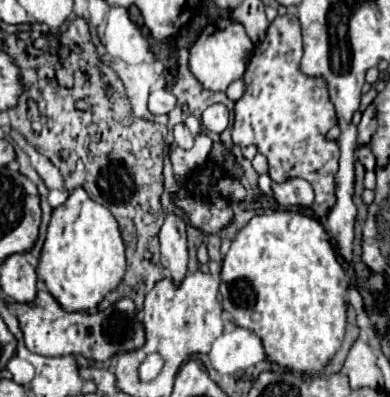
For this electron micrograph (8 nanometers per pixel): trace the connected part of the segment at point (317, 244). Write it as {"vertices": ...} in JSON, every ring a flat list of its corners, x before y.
{"vertices":[[274,210,274,212,266,212,266,214,260,214,260,216,254,216,238,234,236,238,232,240,232,246,224,258,224,264,222,264,222,284,220,284,220,296,222,296,222,306,224,310,230,314,232,322,242,326,242,328,250,328,254,334,258,334,264,342,264,350,266,350,266,356,268,360,280,364,280,366,286,366,290,370,300,370,300,372,320,372,324,370,326,362,336,354,336,350,340,348,342,344,342,338,344,338,344,328,346,328,346,300,344,300,344,294,348,290,348,276,342,268,342,264,338,262,338,256,336,256,336,250,334,246,330,244,328,240,328,234,326,230,322,228,322,224,312,218,312,216,306,216,302,212,296,212,296,210]]}

